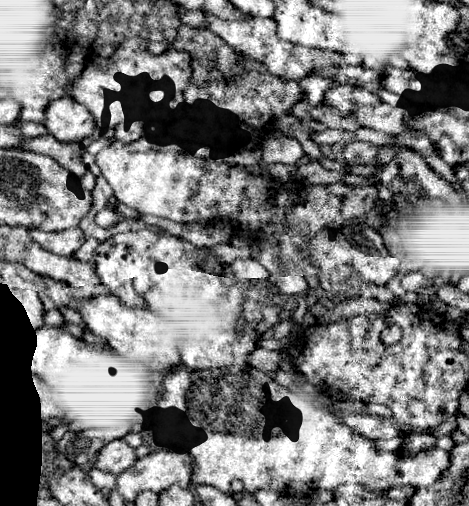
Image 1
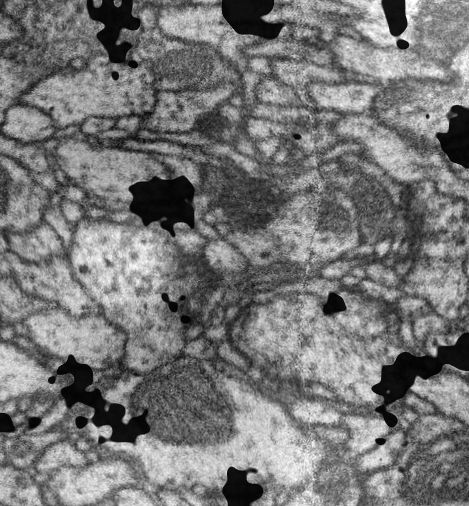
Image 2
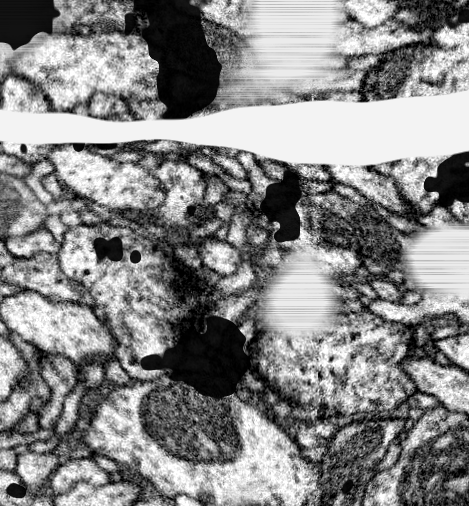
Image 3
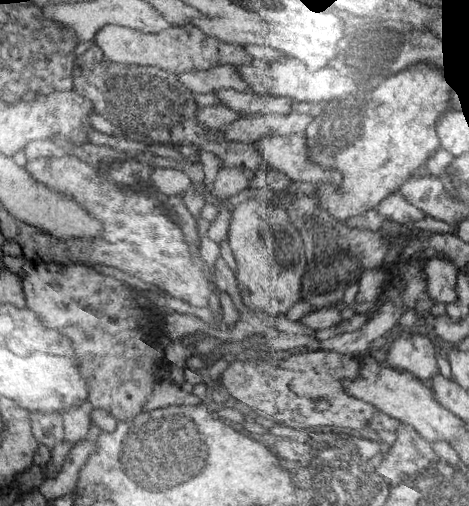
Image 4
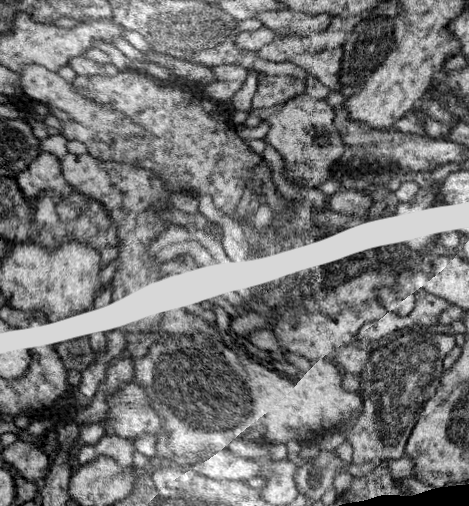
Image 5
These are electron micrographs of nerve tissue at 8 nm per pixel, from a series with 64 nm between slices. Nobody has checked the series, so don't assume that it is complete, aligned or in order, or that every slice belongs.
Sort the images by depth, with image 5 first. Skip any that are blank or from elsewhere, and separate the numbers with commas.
5, 4, 3, 2, 1

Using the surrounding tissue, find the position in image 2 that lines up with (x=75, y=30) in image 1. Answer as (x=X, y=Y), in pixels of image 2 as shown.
(x=46, y=44)

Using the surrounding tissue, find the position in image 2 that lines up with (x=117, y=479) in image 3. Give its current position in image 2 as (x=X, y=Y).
(x=98, y=463)

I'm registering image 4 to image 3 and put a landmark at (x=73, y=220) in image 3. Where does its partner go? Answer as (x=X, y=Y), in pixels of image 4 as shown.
(x=18, y=255)

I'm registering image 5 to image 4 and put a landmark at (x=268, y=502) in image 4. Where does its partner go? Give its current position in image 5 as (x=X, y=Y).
(x=345, y=419)

